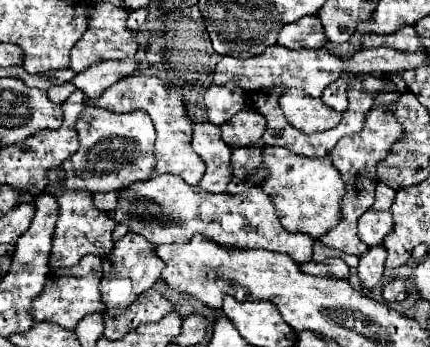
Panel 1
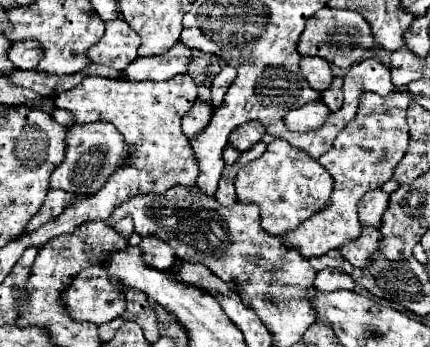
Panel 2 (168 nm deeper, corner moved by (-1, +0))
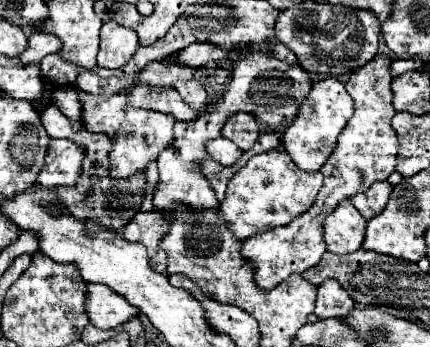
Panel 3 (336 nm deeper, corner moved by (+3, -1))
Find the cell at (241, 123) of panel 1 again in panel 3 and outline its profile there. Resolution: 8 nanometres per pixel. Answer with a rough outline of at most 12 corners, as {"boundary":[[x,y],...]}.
{"boundary":[[238,112],[222,128],[222,136],[244,152],[260,134],[258,122]]}

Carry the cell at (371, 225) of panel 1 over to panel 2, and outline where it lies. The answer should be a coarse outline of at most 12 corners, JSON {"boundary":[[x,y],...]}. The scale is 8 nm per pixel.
{"boundary":[[366,193],[358,203],[360,223],[380,227],[388,193]]}

